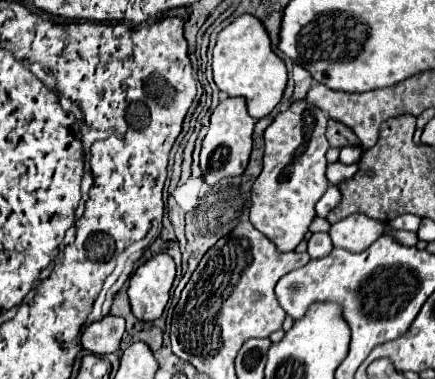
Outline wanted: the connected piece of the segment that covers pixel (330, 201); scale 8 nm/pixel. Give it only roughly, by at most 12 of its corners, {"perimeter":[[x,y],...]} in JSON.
{"perimeter":[[336,186],[316,202],[316,216],[326,218],[342,194]]}

